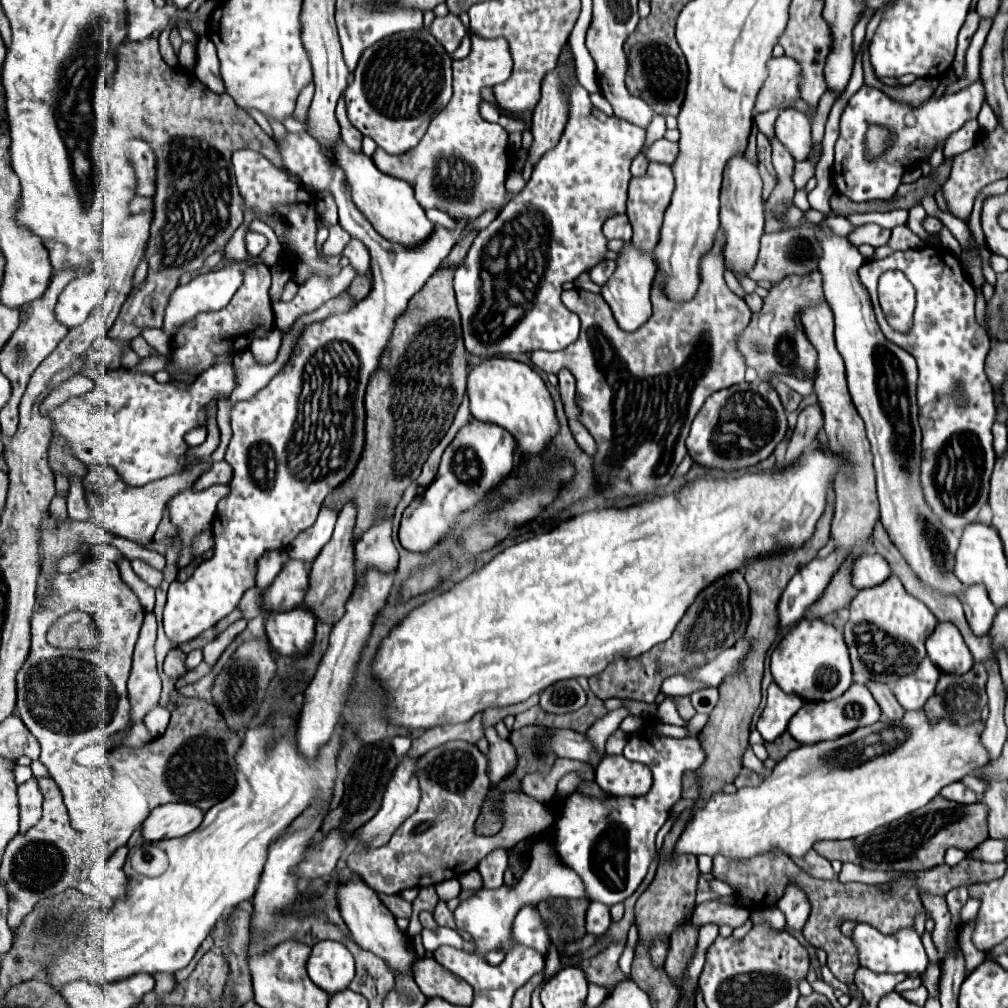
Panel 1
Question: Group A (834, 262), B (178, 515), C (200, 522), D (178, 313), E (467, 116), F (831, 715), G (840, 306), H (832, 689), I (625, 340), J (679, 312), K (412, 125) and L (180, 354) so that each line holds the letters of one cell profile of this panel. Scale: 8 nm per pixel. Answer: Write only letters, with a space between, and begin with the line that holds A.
A G
B C
D
E
F
H
I J
K
L

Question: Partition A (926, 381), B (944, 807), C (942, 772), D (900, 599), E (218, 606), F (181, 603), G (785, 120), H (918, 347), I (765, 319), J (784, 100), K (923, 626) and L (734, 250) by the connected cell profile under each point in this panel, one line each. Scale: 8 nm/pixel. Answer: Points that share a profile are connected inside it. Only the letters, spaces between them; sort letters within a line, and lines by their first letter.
A H
B
C
D K
E F
G
I
J
L

